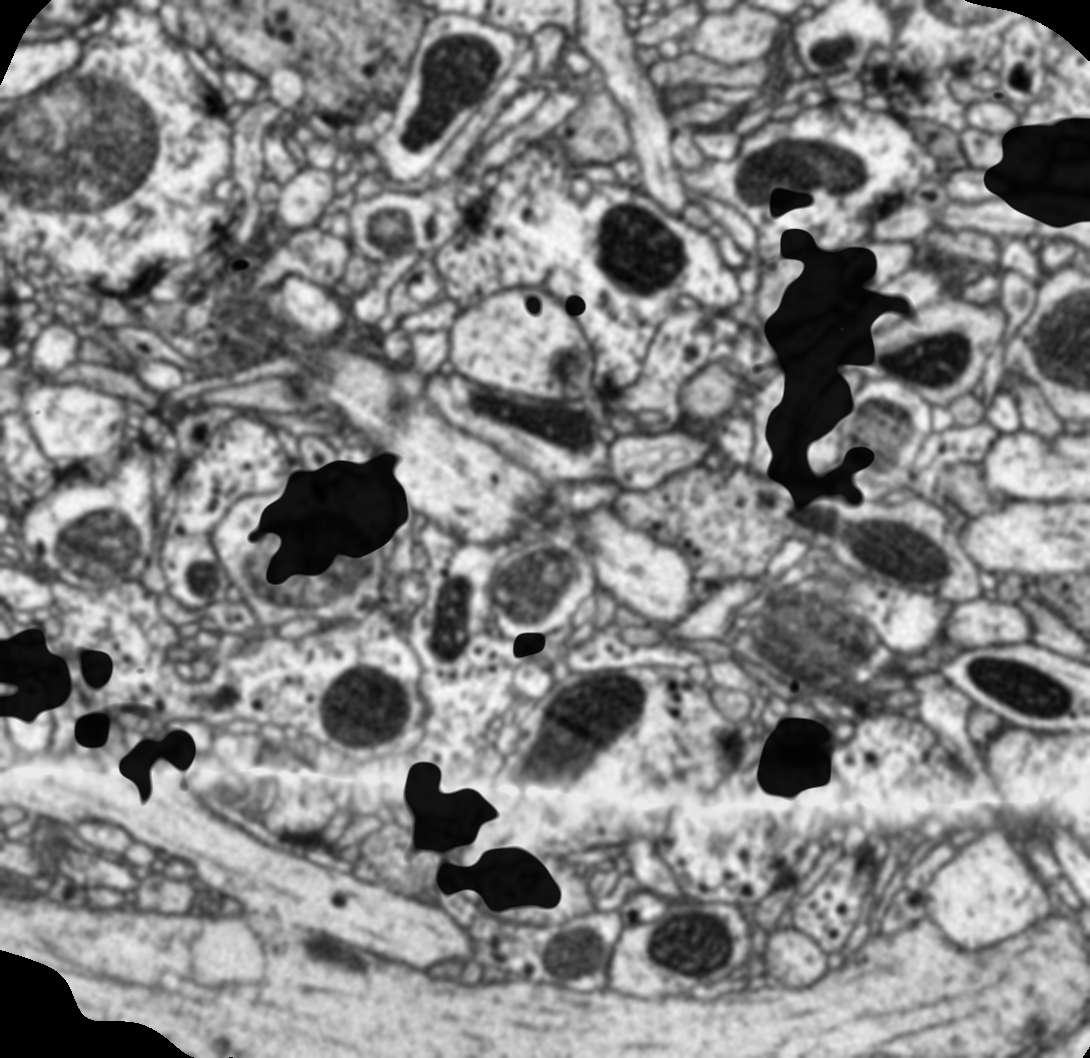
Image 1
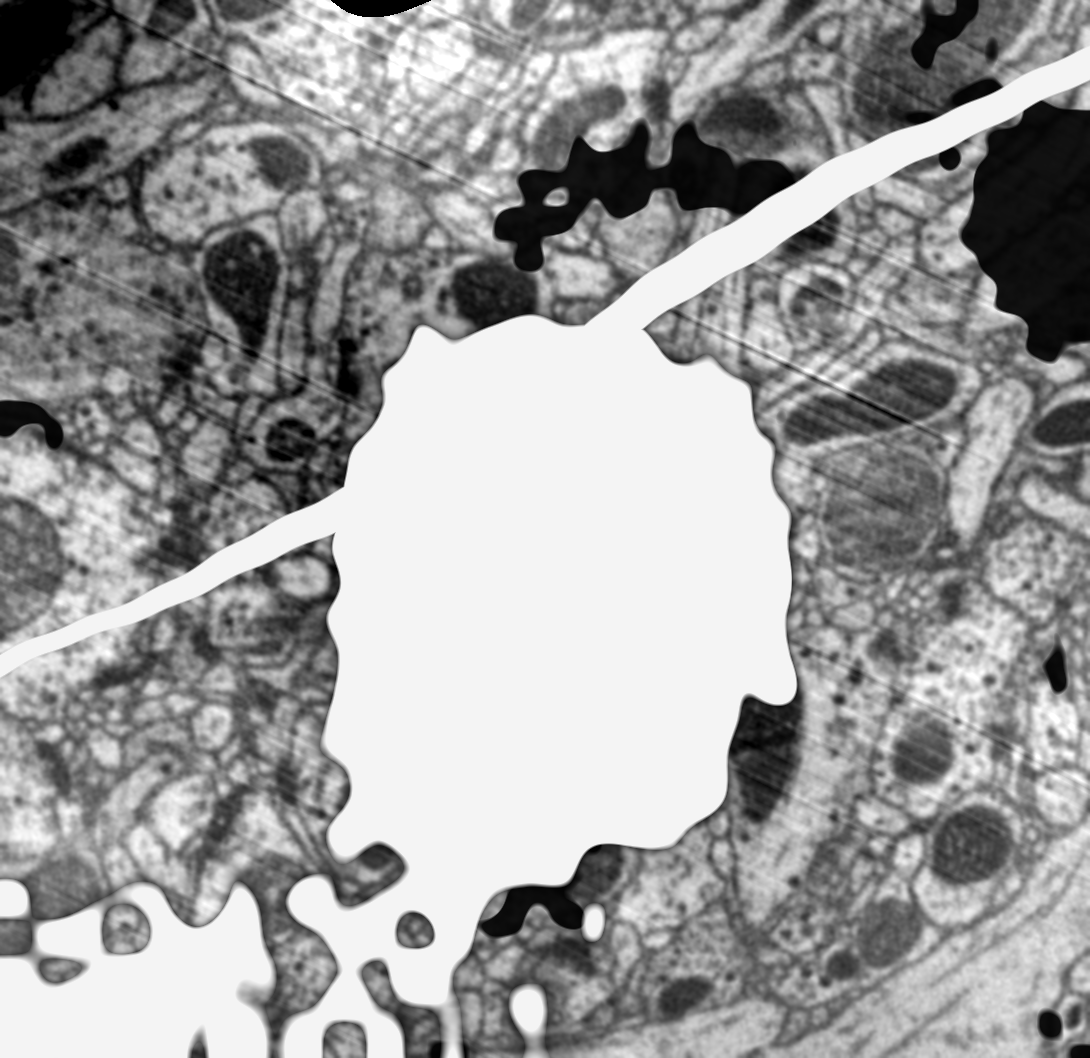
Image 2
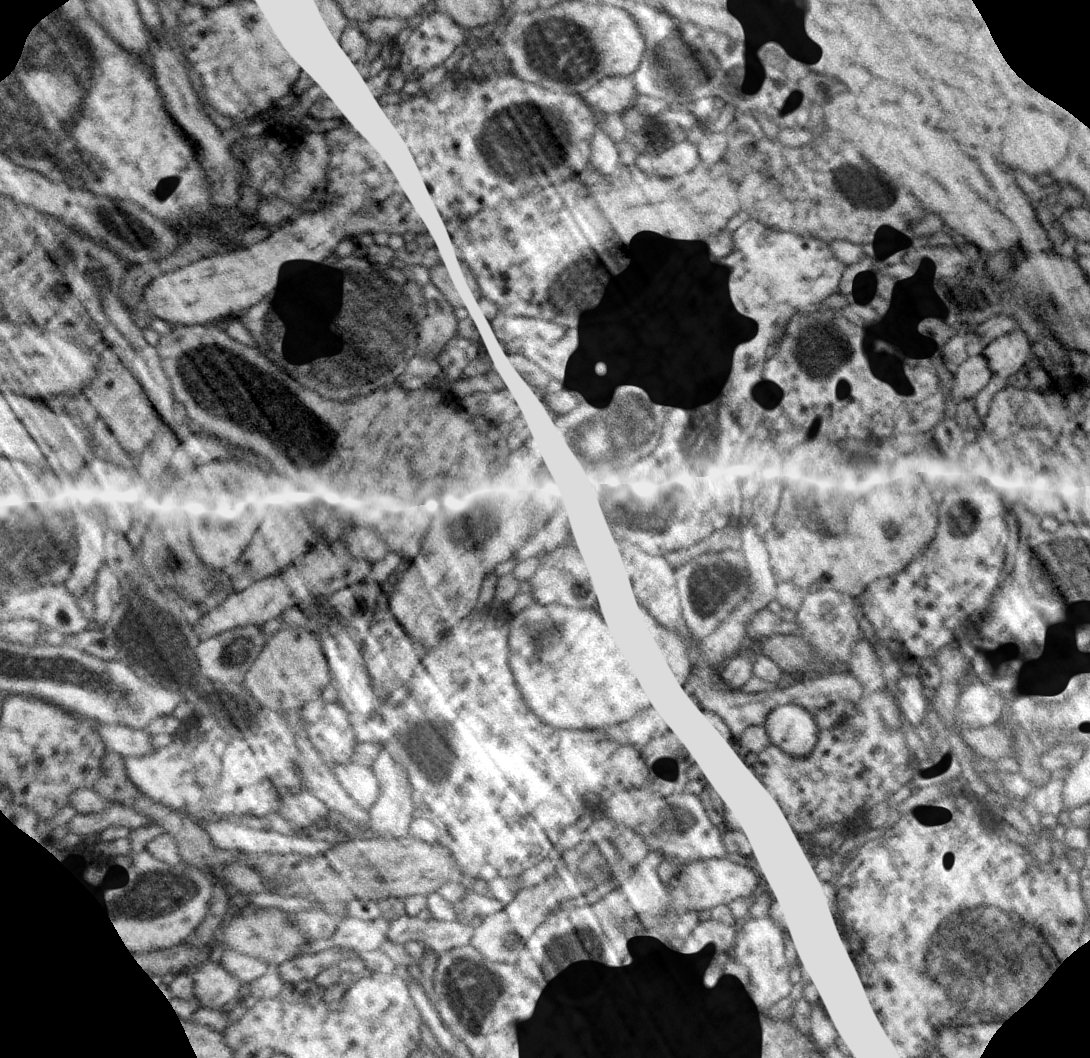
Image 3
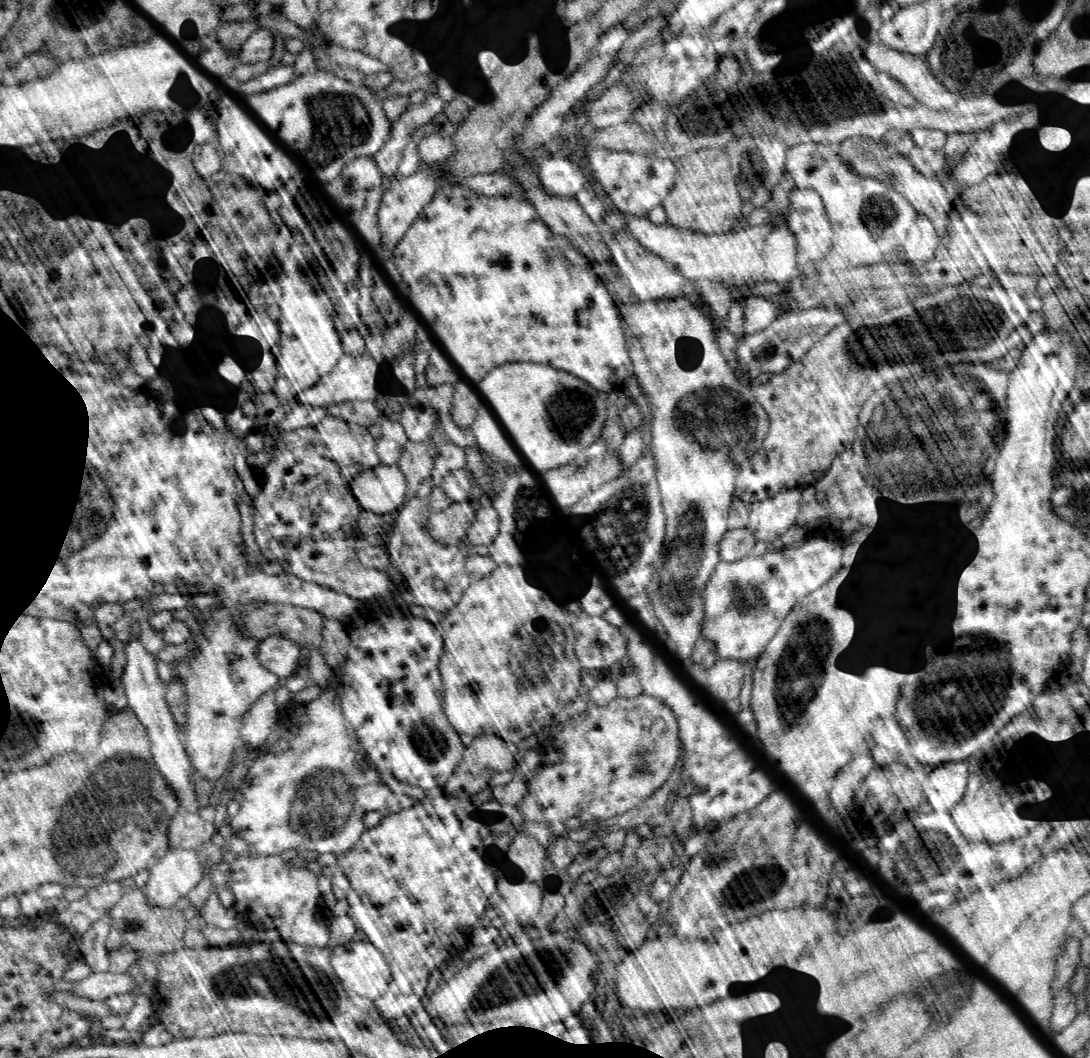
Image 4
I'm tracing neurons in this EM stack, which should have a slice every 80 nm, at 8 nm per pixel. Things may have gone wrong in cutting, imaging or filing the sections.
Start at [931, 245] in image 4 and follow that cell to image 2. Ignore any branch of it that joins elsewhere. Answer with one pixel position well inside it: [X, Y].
[843, 363]

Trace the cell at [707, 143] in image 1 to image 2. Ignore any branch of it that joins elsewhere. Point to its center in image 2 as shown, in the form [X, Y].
[507, 155]

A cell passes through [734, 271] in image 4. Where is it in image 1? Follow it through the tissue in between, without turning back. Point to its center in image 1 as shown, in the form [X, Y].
[619, 262]

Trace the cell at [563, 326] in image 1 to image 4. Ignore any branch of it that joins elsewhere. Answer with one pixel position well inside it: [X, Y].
[522, 420]

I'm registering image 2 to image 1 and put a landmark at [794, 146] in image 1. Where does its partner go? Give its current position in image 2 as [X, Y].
[550, 109]

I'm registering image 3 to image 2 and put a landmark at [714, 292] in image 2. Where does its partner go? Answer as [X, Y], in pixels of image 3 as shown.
[275, 610]

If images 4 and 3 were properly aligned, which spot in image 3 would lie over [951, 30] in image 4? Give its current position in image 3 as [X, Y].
[26, 568]

